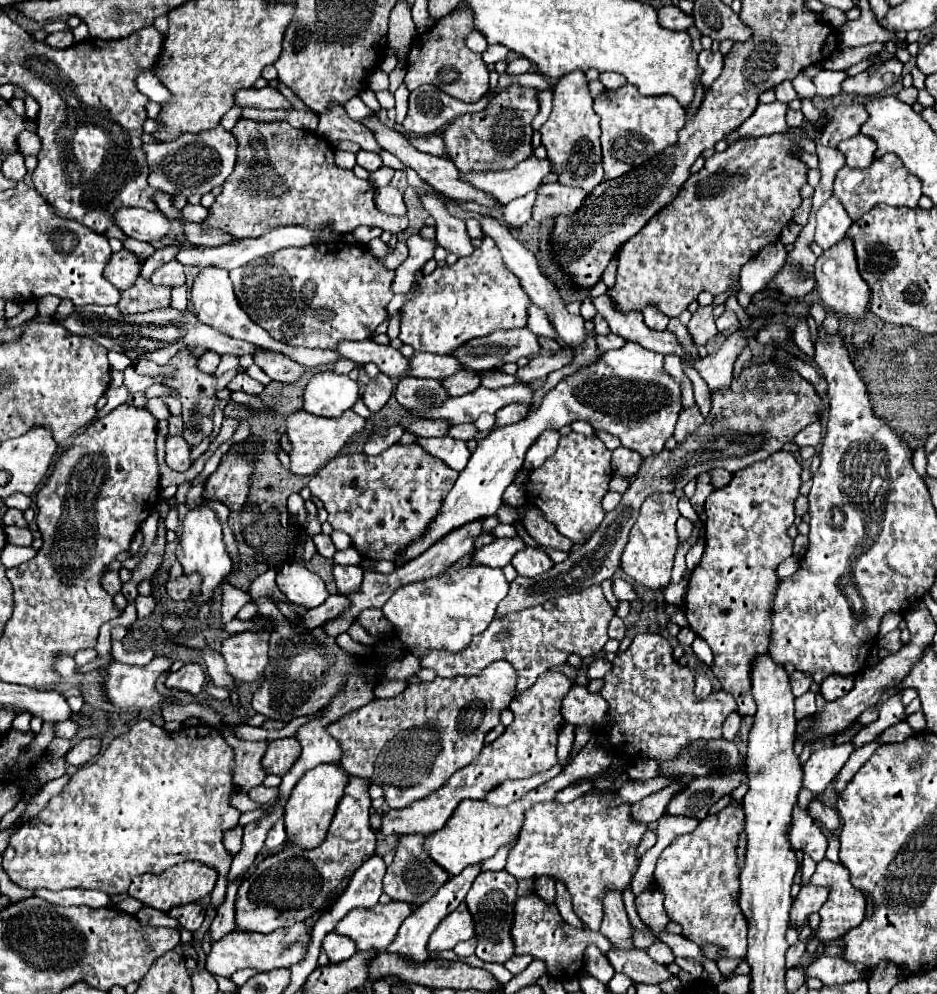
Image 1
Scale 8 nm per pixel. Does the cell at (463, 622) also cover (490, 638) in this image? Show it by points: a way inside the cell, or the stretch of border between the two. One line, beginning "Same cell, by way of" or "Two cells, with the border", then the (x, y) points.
Two cells, with the border (419, 658), (435, 649), (451, 652), (452, 654), (464, 651), (472, 643), (474, 636), (481, 634), (488, 628), (496, 615)

